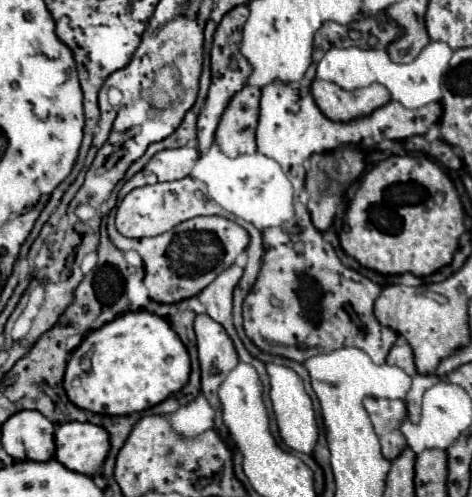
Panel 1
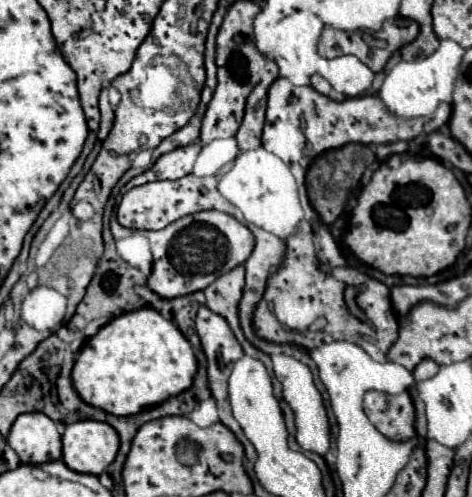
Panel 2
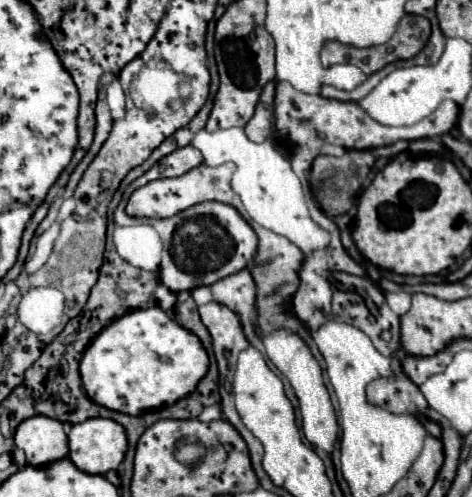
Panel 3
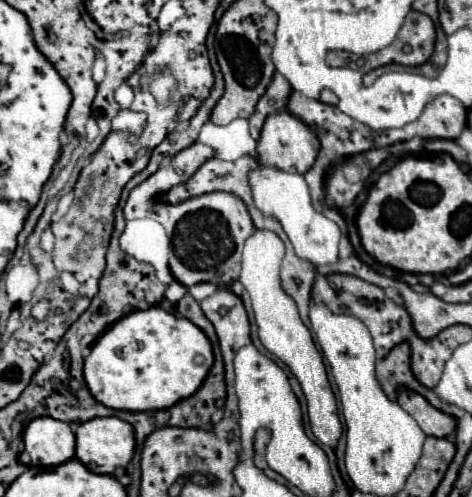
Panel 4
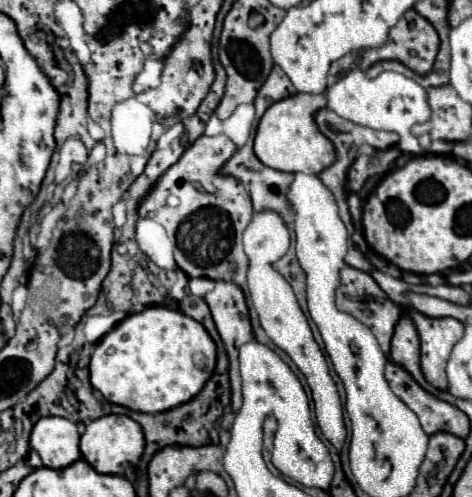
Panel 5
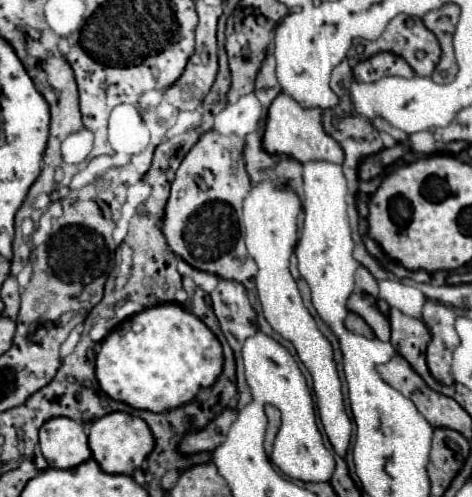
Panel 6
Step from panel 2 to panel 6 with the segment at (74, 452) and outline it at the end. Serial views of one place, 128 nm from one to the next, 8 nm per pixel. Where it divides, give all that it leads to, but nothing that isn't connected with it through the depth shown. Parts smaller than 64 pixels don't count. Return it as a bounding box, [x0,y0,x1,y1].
[88,412,154,474]

